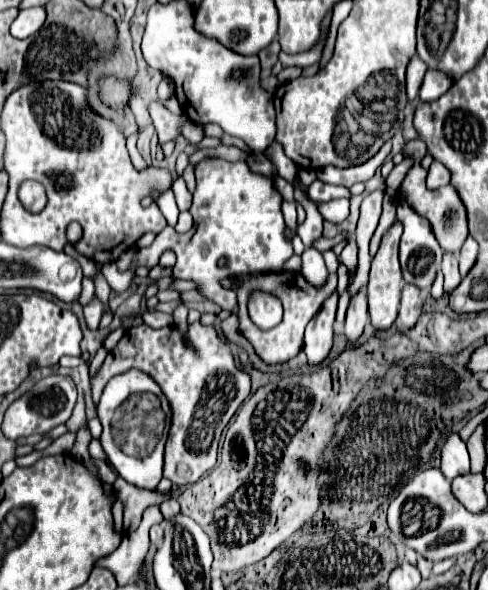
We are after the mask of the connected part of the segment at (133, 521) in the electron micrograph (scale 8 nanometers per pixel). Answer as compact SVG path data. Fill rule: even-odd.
M121 477L115 481L115 495L119 501L123 501L123 527L125 531L135 531L141 523L141 515L147 507L161 505L163 501L170 499L171 493L161 493L159 491L141 491Z

